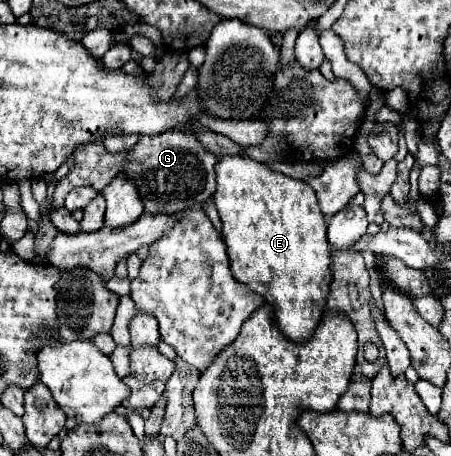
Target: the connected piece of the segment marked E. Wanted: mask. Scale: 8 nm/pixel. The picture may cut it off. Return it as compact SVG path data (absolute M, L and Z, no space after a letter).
M223 156L215 170L217 192L213 194L213 202L223 222L223 240L227 244L233 278L241 284L247 284L253 292L261 294L273 306L277 326L285 338L291 342L311 340L317 324L323 318L329 288L333 282L327 224L323 212L319 210L313 188L303 180L293 180L285 174L273 172L267 168L267 164L261 164L247 156Z

